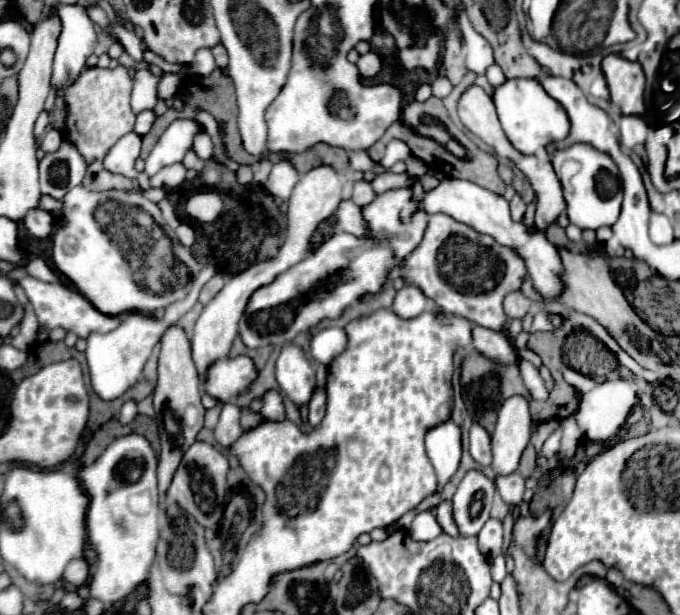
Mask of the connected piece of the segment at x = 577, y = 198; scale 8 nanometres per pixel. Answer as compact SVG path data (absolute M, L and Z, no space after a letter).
M573 143L571 147L553 153L551 165L561 181L563 197L567 203L567 217L573 225L577 225L579 229L599 229L603 225L611 227L619 219L623 203L623 183L621 177L615 177L619 169L607 153L597 151L589 143Z

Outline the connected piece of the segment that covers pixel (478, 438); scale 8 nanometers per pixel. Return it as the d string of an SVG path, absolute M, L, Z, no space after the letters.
M473 423L469 439L471 439L471 445L469 445L471 457L483 467L491 465L491 437L489 437L489 433L481 425Z

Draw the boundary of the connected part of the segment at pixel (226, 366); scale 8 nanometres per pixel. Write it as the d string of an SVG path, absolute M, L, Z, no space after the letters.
M241 355L235 359L217 359L209 365L205 379L201 381L207 395L215 397L221 403L229 403L237 395L249 389L255 381L257 371L253 359Z

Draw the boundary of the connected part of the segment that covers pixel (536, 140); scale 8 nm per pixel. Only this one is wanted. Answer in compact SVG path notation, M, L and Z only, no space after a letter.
M507 79L503 85L495 87L493 103L507 139L523 155L533 155L551 141L561 141L567 137L569 127L563 107L559 107L559 103L555 103L555 99L551 99L535 79Z

